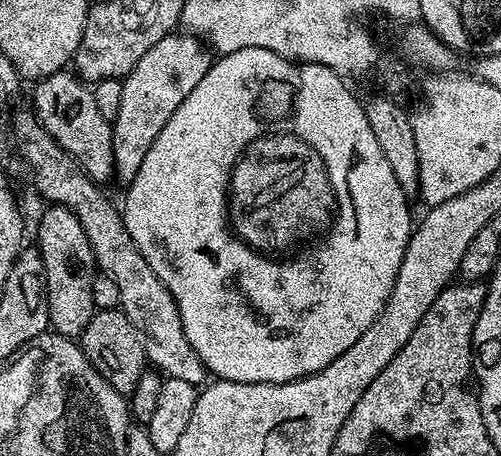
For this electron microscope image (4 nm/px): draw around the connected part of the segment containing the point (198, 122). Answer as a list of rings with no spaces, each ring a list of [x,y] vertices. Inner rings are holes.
[[[259,47],[218,56],[210,64],[207,75],[199,79],[195,91],[167,119],[135,179],[124,190],[127,235],[131,235],[135,247],[139,247],[163,287],[171,291],[183,319],[187,343],[195,347],[195,355],[199,355],[214,378],[235,383],[287,383],[323,371],[327,363],[335,363],[375,323],[391,295],[391,287],[395,287],[395,275],[399,275],[399,263],[403,263],[415,217],[409,214],[410,198],[399,187],[387,155],[383,155],[375,131],[367,123],[362,98],[357,98],[345,84],[346,78],[326,65],[294,63]]]

